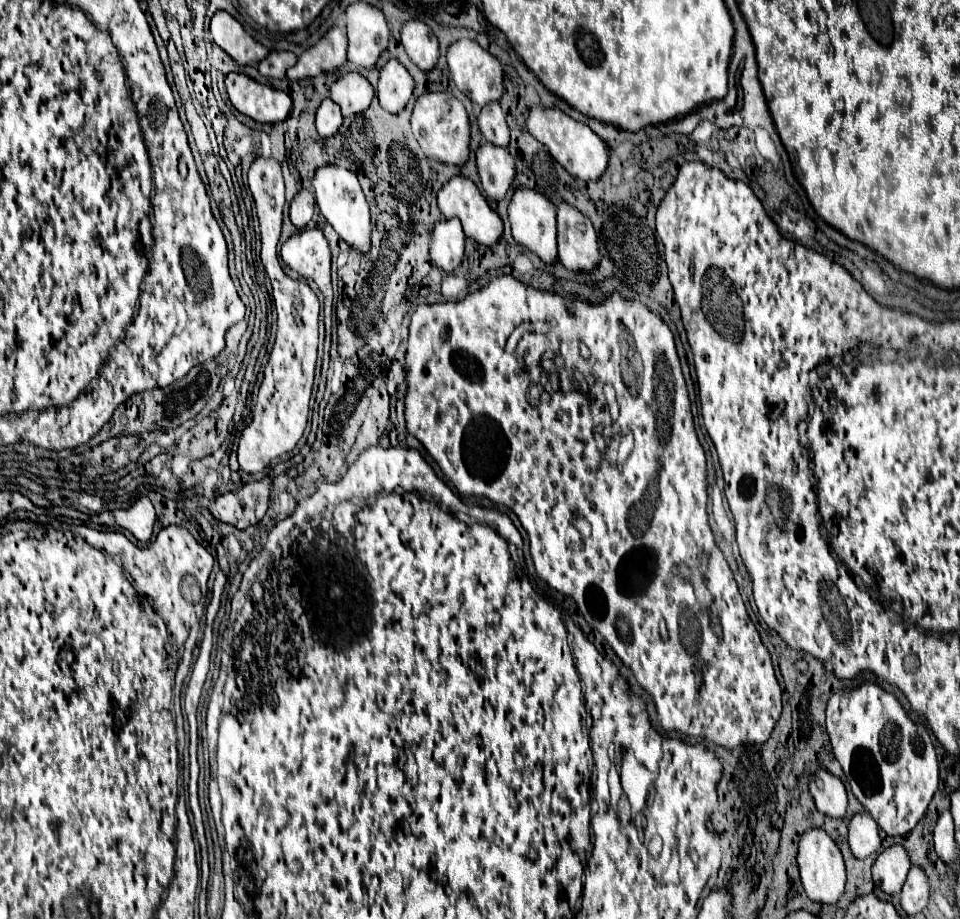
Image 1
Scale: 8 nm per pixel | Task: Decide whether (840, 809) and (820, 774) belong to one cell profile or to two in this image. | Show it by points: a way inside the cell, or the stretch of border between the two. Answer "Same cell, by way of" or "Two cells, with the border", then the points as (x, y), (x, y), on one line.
Same cell, by way of (828, 782)

